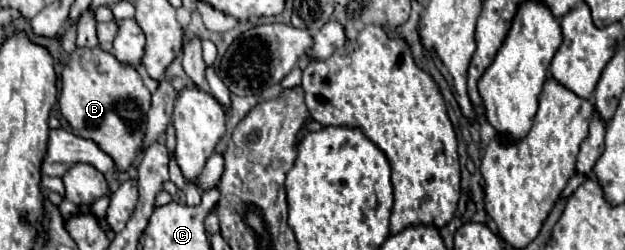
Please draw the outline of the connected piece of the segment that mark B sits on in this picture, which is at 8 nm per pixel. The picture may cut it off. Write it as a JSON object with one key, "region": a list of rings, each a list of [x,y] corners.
{"region":[[[75,48],[63,68],[61,84],[59,110],[73,130],[111,156],[119,172],[135,168],[141,160],[147,112],[151,108],[151,94],[137,70],[121,66],[113,54],[101,48]]]}

